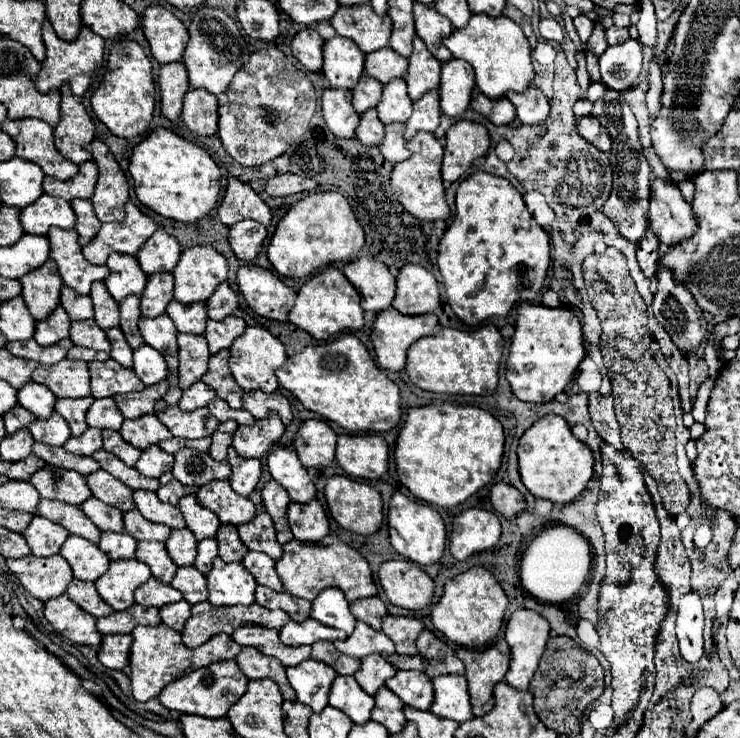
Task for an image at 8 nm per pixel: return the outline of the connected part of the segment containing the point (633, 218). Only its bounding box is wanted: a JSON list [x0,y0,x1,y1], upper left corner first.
[591,90,651,242]

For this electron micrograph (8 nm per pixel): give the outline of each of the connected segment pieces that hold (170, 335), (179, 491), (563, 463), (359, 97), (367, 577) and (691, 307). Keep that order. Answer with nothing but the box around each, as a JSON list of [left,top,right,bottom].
[[139,314,179,356],[157,472,187,506],[517,414,593,504],[353,74,383,114],[277,536,377,604],[653,264,707,354]]

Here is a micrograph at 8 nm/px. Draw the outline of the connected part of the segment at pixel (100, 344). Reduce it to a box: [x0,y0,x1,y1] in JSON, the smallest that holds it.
[71,320,109,352]

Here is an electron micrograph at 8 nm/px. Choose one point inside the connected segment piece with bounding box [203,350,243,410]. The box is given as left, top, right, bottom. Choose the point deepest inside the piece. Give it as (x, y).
(219, 378)

